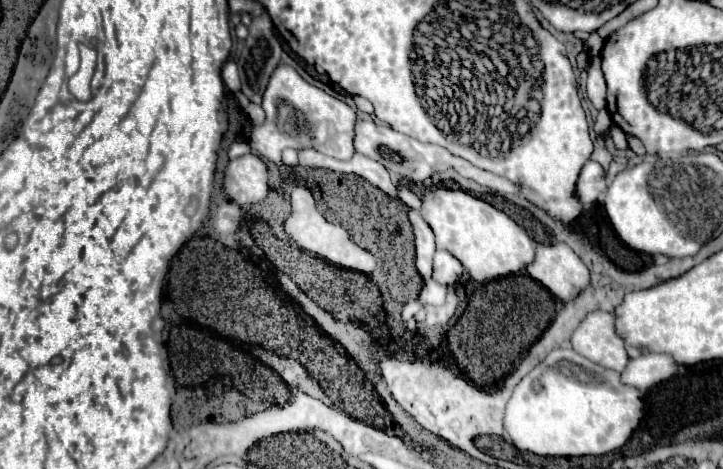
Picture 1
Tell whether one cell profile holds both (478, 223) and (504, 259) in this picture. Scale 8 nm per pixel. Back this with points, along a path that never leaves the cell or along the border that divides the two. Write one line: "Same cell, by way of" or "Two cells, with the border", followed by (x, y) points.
Same cell, by way of (493, 241)

